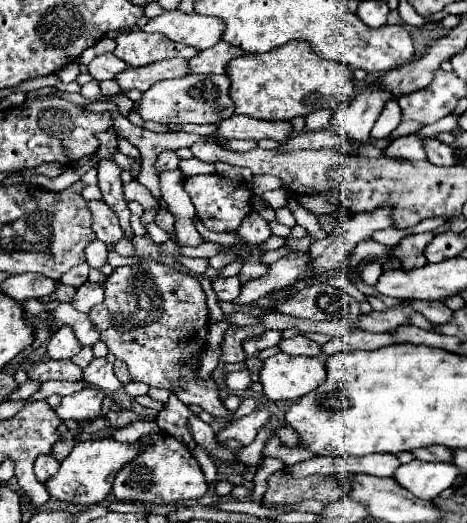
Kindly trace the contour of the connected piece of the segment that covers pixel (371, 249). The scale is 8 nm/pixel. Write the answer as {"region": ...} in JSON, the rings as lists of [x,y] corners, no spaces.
{"region":[[[372,239],[360,242],[350,253],[348,266],[355,268],[361,261],[372,257],[392,256],[393,247],[385,246]]]}

